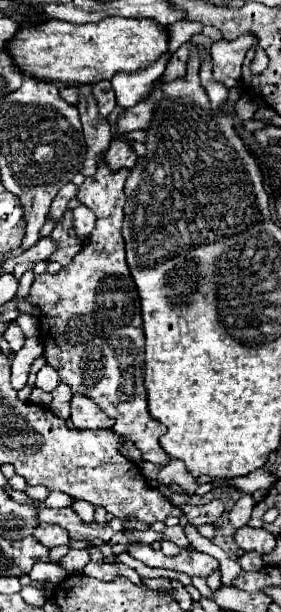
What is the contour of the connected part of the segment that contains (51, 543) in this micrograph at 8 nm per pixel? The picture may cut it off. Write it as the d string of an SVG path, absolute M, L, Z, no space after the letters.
M43 522L35 528L33 536L37 536L37 540L41 540L41 544L45 544L47 548L55 548L55 546L63 546L63 544L71 542L59 524L45 524Z

